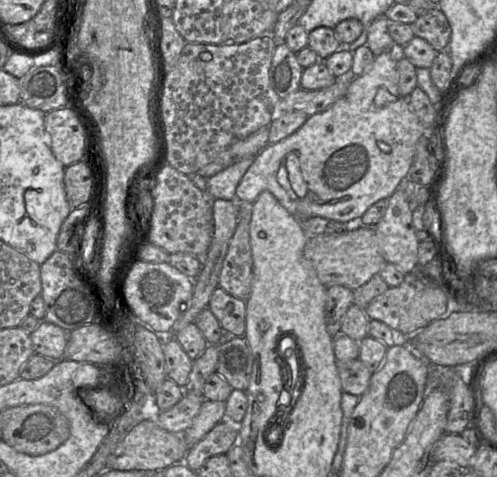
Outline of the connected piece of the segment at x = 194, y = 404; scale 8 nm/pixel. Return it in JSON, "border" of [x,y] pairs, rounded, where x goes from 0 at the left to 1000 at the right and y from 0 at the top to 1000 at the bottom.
{"border":[[[370,826],[350,851],[316,872],[316,889],[340,906],[372,904],[398,868],[408,839],[408,830]]]}

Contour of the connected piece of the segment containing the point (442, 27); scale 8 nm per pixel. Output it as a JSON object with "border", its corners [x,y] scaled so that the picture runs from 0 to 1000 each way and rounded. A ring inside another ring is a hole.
{"border":[[[881,15],[841,34],[825,52],[833,73],[857,84],[879,109],[899,105],[907,57],[895,29]]]}

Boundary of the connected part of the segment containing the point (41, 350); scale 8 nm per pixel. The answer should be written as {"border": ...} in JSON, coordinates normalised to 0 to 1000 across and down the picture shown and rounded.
{"border":[[[82,671],[60,700],[68,738],[103,755],[125,753],[137,717],[137,696],[109,677]]]}

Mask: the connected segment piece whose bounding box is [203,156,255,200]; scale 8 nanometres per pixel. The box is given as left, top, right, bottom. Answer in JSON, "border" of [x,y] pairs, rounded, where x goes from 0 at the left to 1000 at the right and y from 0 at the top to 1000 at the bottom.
{"border":[[[513,327],[497,329],[416,373],[414,400],[429,417],[475,417],[475,394],[509,342]]]}

